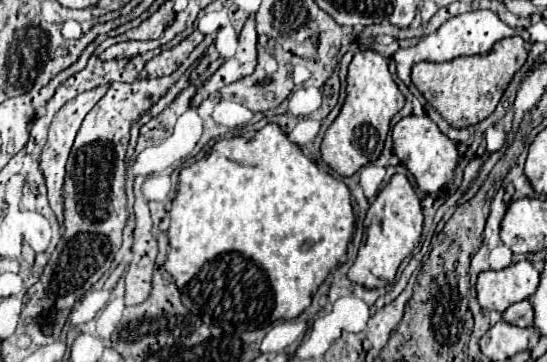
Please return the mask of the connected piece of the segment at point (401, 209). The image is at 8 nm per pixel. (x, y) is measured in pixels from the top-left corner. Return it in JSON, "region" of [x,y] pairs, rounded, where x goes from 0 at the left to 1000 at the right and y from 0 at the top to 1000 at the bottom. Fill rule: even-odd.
{"region":[[[720,483],[713,494],[713,506],[680,555],[669,605],[673,605],[673,655],[665,682],[654,693],[647,732],[636,749],[636,771],[662,793],[691,798],[720,782],[731,727],[757,693],[771,649],[775,594],[768,544],[761,539],[742,483]]]}

